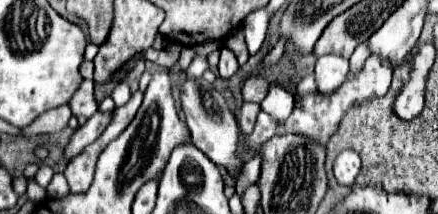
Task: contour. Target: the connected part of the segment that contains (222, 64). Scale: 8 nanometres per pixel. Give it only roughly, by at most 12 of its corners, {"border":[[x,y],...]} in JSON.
{"border":[[223,47],[219,77],[229,79],[237,73],[233,51]]}

